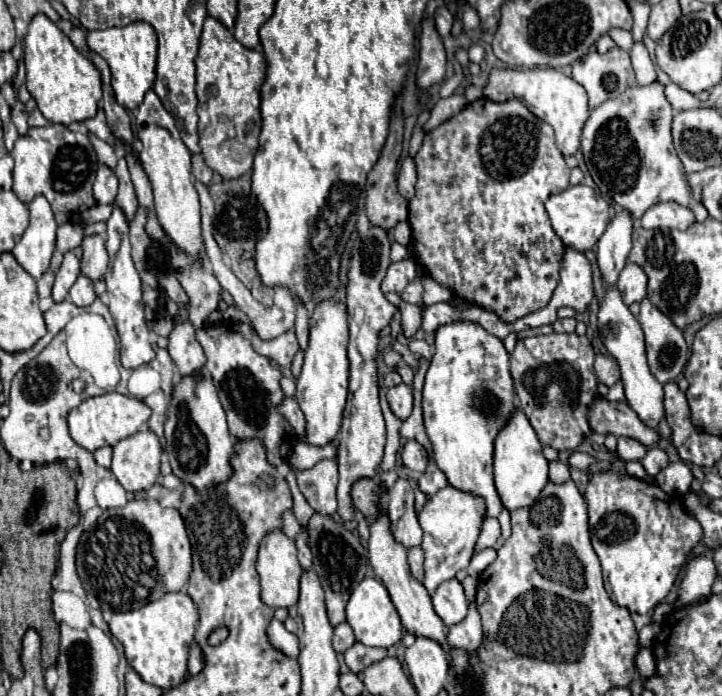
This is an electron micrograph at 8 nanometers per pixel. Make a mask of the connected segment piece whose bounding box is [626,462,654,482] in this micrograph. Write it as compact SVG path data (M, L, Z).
M628 462L628 464L626 464L626 472L628 472L630 476L640 478L640 480L646 480L646 482L652 482L652 480L654 480L654 478L650 478L650 474L646 474L646 470L644 470L644 466L642 466L640 462Z

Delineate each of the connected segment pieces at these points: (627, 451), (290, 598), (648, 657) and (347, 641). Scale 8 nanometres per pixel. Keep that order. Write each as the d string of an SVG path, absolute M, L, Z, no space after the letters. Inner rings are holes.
M620 436L618 438L618 448L616 448L616 454L618 458L622 458L624 462L628 460L642 460L646 456L648 448L644 444L640 444L638 440L634 438L626 438L626 436Z
M270 530L258 550L258 562L256 570L260 574L260 584L262 584L262 600L272 606L272 608L290 608L298 602L298 592L300 592L300 576L302 568L298 562L298 550L292 538L288 538L282 530Z
M640 648L638 656L636 656L636 668L640 672L640 676L646 680L650 676L654 676L654 670L656 670L656 660L654 660L654 654L650 648Z
M342 622L338 626L334 626L334 638L332 638L332 646L336 652L346 652L352 644L356 642L354 632L350 630L348 622Z

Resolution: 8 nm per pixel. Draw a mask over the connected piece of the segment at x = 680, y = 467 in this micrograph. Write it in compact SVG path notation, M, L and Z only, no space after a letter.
M672 462L656 474L656 484L668 494L686 494L690 490L692 472L684 462Z

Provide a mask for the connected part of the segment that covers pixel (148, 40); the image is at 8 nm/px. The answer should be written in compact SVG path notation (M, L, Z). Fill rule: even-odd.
M132 22L124 28L106 28L106 30L92 30L88 32L88 48L98 52L110 66L112 72L112 88L116 102L126 110L134 110L142 104L144 94L152 88L156 78L156 52L158 52L158 38L154 28L148 22Z

